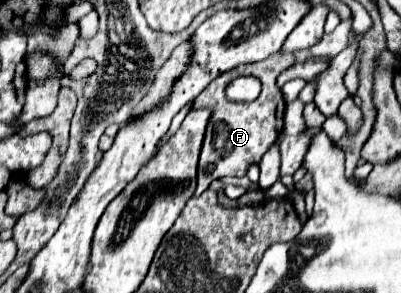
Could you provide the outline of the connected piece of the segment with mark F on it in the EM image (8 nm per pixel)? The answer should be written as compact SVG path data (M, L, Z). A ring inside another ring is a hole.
M275 52L273 56L269 56L257 64L243 64L243 66L237 66L229 72L223 72L221 76L217 76L217 80L213 80L213 84L209 84L209 88L205 88L205 92L201 92L195 98L193 108L213 110L213 116L209 118L207 132L203 138L199 168L197 168L197 188L201 188L201 192L205 192L209 188L209 184L217 178L245 176L247 166L251 162L259 162L261 156L269 150L269 146L277 140L277 136L283 130L285 102L281 98L279 88L275 86L275 78L279 76L279 72L283 72L285 68L289 68L293 64L295 64L293 54ZM241 74L253 74L261 80L263 88L261 88L261 94L257 100L253 100L253 102L229 102L223 98L223 88L227 86L227 82L235 76L241 76Z

